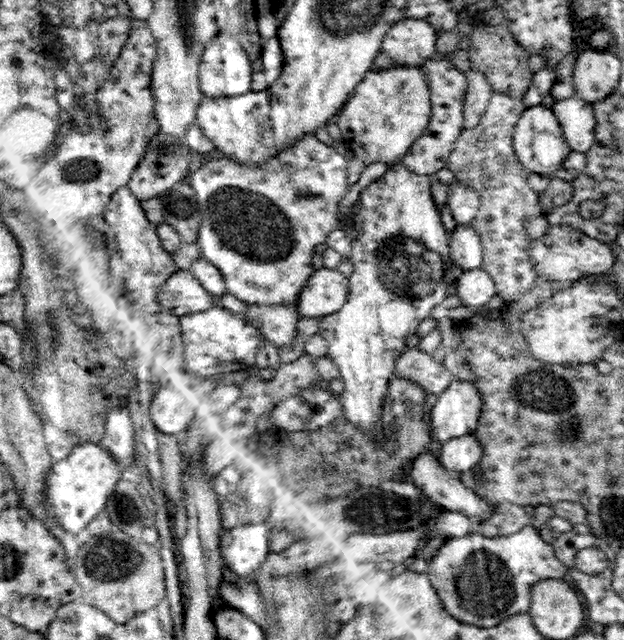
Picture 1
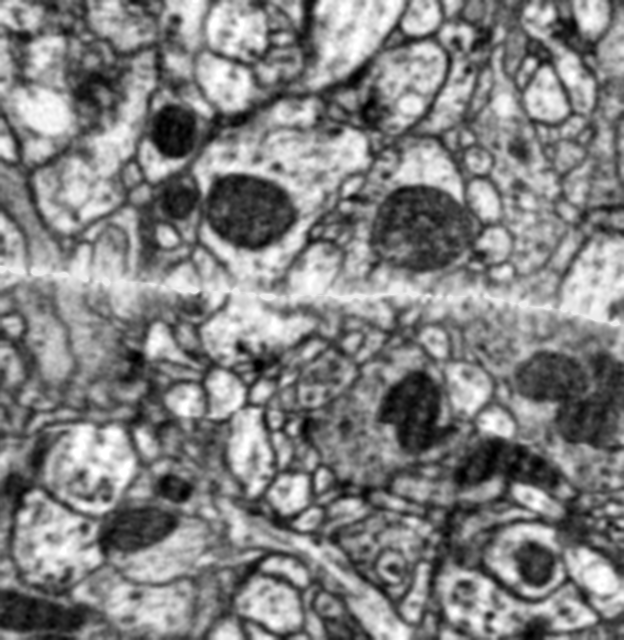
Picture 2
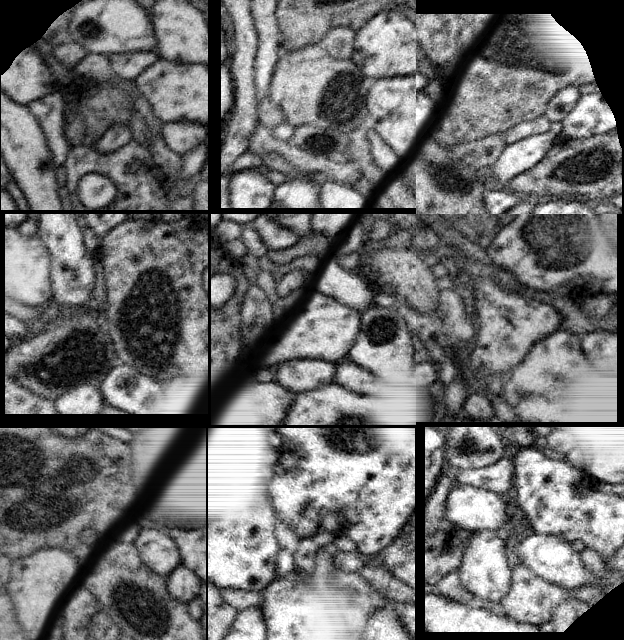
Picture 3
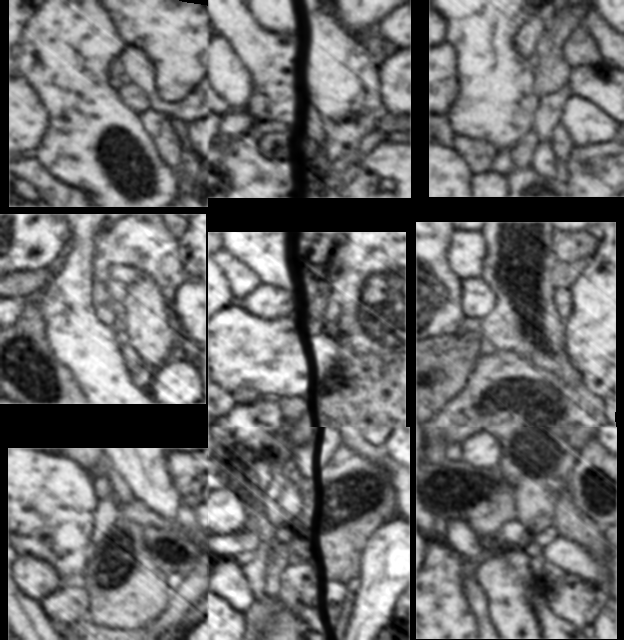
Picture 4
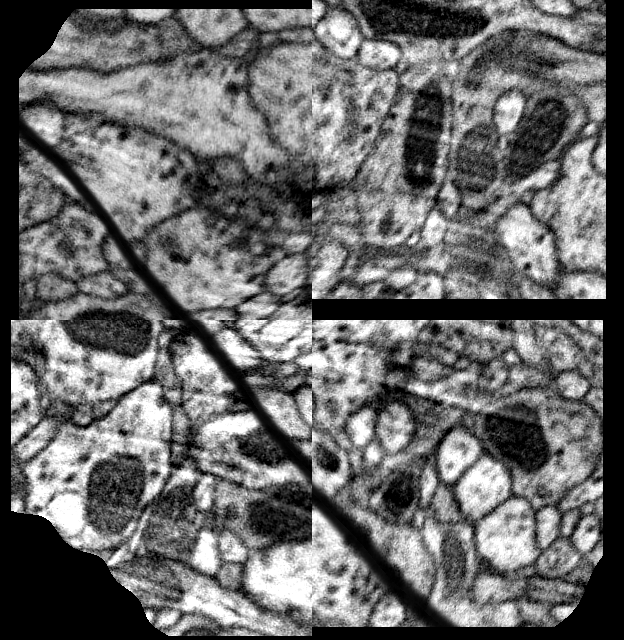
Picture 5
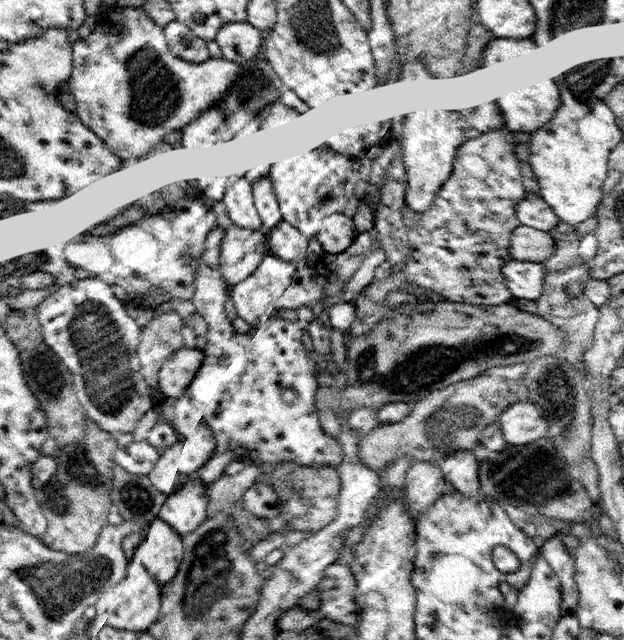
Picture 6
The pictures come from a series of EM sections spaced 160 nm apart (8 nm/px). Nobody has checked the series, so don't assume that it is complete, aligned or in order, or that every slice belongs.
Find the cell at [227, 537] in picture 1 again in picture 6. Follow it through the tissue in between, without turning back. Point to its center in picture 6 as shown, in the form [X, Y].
[191, 447]

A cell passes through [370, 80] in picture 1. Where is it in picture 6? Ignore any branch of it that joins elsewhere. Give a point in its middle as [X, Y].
[527, 95]

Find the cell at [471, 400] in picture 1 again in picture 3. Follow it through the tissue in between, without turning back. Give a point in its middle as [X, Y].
[126, 389]

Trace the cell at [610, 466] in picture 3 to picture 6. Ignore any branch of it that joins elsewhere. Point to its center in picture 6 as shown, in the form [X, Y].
[129, 89]

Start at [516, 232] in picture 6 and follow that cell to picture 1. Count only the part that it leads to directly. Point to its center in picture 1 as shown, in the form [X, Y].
[465, 246]

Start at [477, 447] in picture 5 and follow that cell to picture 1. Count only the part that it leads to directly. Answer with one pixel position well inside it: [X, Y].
[232, 624]

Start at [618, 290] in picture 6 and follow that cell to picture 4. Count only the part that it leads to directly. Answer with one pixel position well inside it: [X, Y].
[570, 245]

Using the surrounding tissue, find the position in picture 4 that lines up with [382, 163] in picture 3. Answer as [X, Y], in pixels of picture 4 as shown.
[122, 488]

